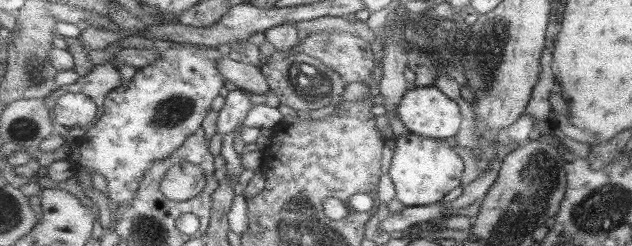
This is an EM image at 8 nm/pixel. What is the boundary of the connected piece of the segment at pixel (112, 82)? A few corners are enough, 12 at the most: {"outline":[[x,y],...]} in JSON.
{"outline":[[97,65],[89,75],[46,98],[53,111],[62,95],[84,93],[97,105],[121,87],[116,65]]}

